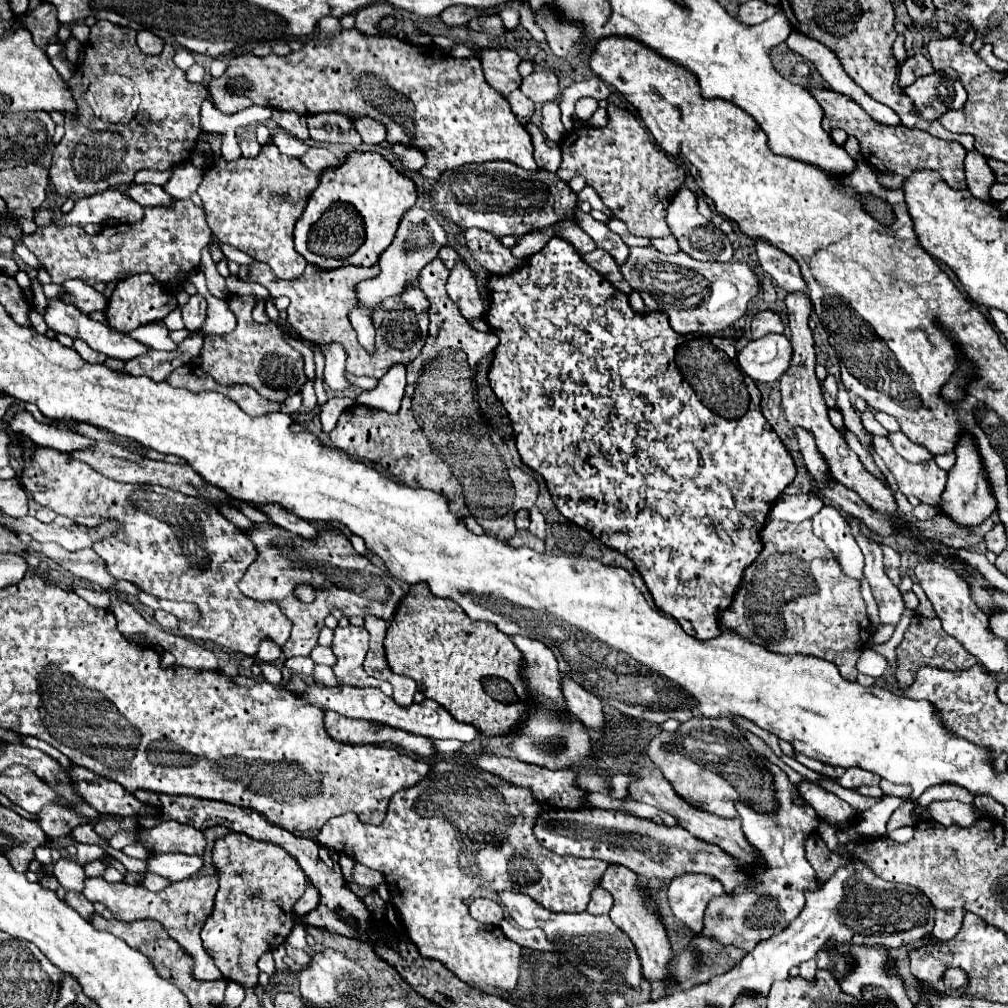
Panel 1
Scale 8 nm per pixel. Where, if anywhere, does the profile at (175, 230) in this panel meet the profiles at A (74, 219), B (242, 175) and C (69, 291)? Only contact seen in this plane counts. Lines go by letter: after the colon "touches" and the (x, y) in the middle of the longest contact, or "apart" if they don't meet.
A: touches (135, 221)
B: touches (206, 222)
C: touches (78, 279)

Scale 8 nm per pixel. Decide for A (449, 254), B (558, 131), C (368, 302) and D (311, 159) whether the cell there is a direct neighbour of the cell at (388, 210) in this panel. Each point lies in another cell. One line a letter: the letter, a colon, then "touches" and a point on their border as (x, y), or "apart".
A: apart
B: apart
C: touches (395, 233)
D: touches (329, 168)

